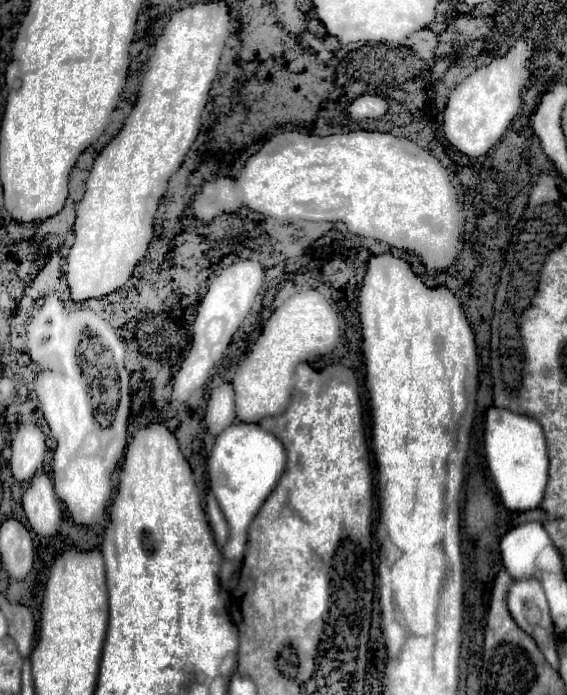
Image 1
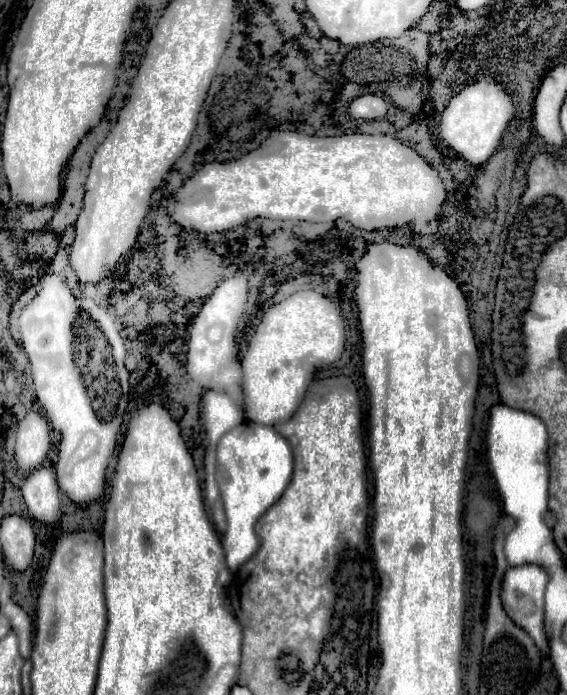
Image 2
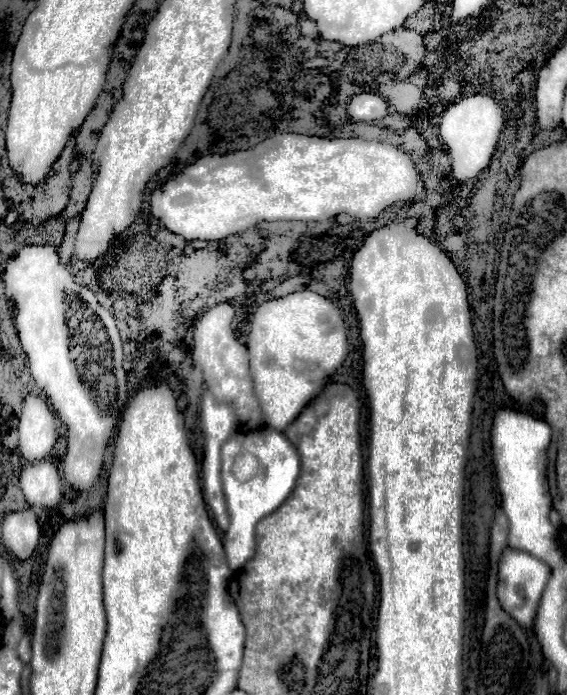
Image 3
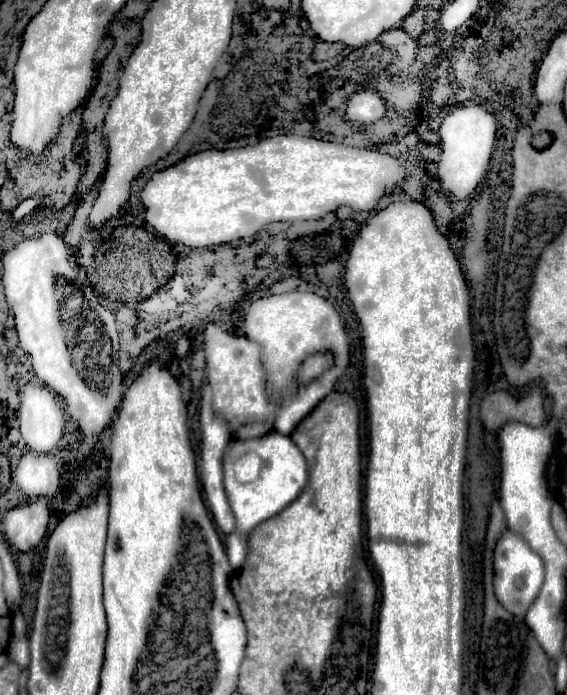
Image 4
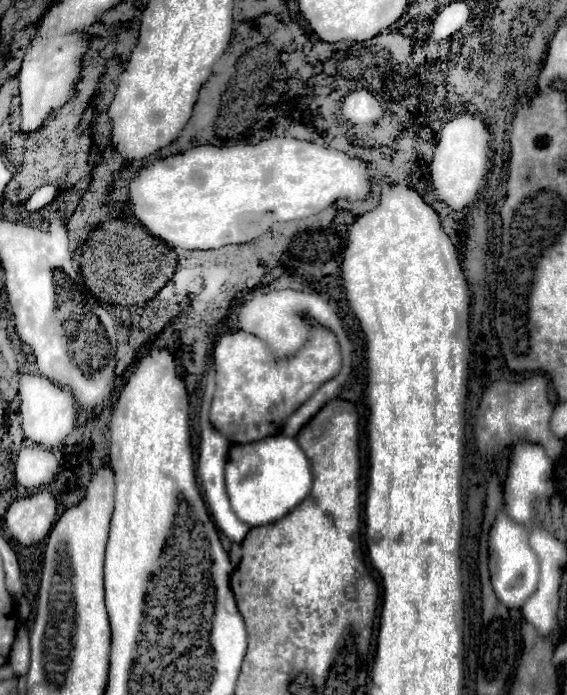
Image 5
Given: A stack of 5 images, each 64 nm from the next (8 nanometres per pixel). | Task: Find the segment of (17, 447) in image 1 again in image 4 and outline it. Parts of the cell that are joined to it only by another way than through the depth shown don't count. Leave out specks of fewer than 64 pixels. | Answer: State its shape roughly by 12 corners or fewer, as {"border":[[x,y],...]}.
{"border":[[38,382],[22,386],[18,416],[30,452],[66,434],[66,404]]}

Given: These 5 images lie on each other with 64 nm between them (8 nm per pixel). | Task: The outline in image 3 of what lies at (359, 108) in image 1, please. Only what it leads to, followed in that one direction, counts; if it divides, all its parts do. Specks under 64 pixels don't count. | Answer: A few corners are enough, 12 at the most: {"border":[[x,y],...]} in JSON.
{"border":[[362,92],[348,102],[356,122],[384,118],[388,104],[382,96]]}

